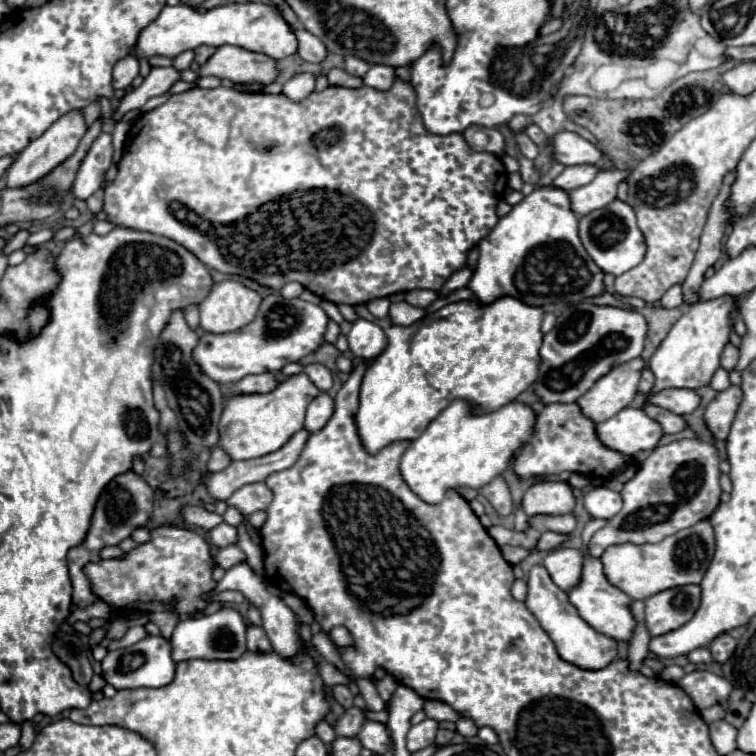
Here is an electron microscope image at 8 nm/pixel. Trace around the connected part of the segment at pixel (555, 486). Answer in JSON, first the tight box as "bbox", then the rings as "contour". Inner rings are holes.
{"bbox":[523,482,575,516],"contour":[[[535,482],[523,496],[523,510],[525,514],[537,516],[565,516],[571,514],[575,508],[573,490],[565,482]]]}

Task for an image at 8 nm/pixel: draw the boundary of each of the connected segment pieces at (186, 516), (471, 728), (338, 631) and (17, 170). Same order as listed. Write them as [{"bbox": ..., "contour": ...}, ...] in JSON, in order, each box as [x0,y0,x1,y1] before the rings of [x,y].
[{"bbox":[181,506,223,530],"contour":[[[183,506],[181,508],[181,518],[185,524],[199,526],[203,530],[211,530],[213,526],[221,524],[223,518],[215,512],[207,512],[203,506]]]},{"bbox":[457,718,477,736],"contour":[[[459,718],[457,720],[457,732],[463,734],[463,736],[475,736],[477,734],[477,726],[473,720],[467,720],[467,718]]]},{"bbox":[331,628,351,646],"contour":[[[333,628],[333,630],[331,630],[331,640],[333,640],[337,646],[349,646],[349,644],[351,644],[351,636],[349,636],[347,628]]]},{"bbox":[7,110,87,188],"contour":[[[71,110],[65,116],[61,116],[55,124],[51,124],[51,128],[45,134],[41,134],[33,142],[29,142],[29,146],[17,154],[15,162],[7,170],[7,188],[29,186],[29,184],[45,178],[45,174],[53,172],[61,162],[65,162],[77,150],[83,134],[85,134],[85,130],[87,130],[87,124],[83,120],[81,110]]]}]

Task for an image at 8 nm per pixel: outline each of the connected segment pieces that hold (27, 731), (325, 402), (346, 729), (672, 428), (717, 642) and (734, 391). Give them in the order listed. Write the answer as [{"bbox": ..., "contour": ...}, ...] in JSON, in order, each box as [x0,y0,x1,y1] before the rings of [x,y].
[{"bbox":[21,722,35,750],"contour":[[[23,722],[21,724],[23,728],[23,734],[21,734],[21,750],[29,750],[29,746],[33,744],[33,738],[35,738],[35,726],[31,722]]]},{"bbox":[305,392,333,434],"contour":[[[323,392],[307,408],[305,430],[309,434],[315,434],[317,430],[321,430],[327,424],[327,420],[331,418],[331,414],[333,414],[333,400]]]},{"bbox":[333,706,365,738],"contour":[[[353,706],[353,708],[345,710],[345,714],[343,714],[341,718],[337,718],[333,730],[335,730],[337,736],[347,736],[347,738],[351,738],[351,736],[355,736],[355,734],[359,732],[363,720],[365,720],[365,718],[363,718],[363,710],[359,710],[359,708]]]},{"bbox":[643,402,685,434],"contour":[[[645,402],[645,404],[643,404],[643,412],[645,412],[649,418],[653,418],[655,422],[659,422],[665,434],[675,434],[675,432],[685,430],[685,420],[683,420],[681,416],[677,416],[677,414],[669,412],[669,410],[665,410],[665,408],[659,408],[659,406],[653,406],[653,404]]]},{"bbox":[709,634,737,664],"contour":[[[721,634],[721,636],[717,636],[717,638],[709,644],[709,650],[711,650],[715,662],[723,664],[723,662],[727,662],[727,660],[731,658],[735,646],[737,646],[737,640],[735,640],[733,636],[729,636],[729,634]]]},{"bbox":[705,386,743,440],"contour":[[[729,386],[727,390],[719,392],[705,408],[705,424],[715,440],[727,438],[729,428],[733,424],[733,418],[737,414],[741,396],[743,394],[741,394],[739,386]]]}]

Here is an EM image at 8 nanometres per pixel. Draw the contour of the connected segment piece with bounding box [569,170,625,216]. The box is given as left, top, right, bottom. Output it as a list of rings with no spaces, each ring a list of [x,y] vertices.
[[[601,170],[589,184],[571,190],[569,202],[577,216],[585,216],[601,206],[609,206],[617,198],[617,184],[625,178],[621,170]]]

